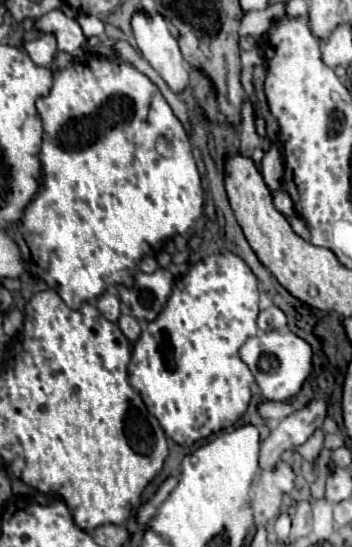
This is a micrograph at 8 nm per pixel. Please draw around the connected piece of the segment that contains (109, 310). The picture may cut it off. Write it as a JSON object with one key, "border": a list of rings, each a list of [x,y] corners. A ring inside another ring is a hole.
{"border":[[[104,293],[98,297],[98,303],[96,303],[98,311],[110,319],[112,323],[116,323],[120,319],[120,299],[114,295],[114,293]]]}

